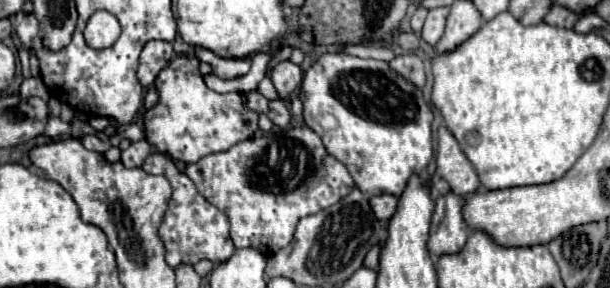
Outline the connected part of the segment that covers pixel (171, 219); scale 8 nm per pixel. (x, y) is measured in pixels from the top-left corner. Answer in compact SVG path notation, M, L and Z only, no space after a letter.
M151 153L145 159L145 163L141 165L141 169L147 171L147 173L153 173L153 175L167 177L171 187L173 187L173 197L169 201L163 223L159 227L159 239L163 239L165 259L167 259L169 267L175 269L179 263L195 265L201 259L221 263L221 261L225 261L233 255L235 247L233 247L233 241L229 237L229 219L227 219L227 215L223 211L219 211L215 205L207 203L207 199L203 199L203 195L199 195L195 183L191 183L191 179L175 167L175 163L171 161L169 155Z

